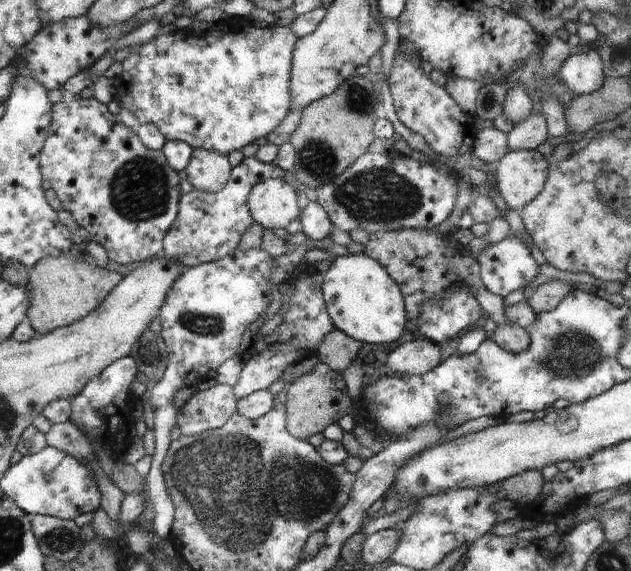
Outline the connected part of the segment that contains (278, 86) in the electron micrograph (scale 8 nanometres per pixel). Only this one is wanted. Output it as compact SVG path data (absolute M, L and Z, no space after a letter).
M250 19L226 21L219 25L219 37L207 31L196 35L190 30L170 28L145 45L136 45L130 57L122 61L122 71L113 78L113 99L128 109L144 125L152 123L166 141L182 141L195 150L214 150L227 155L272 133L291 111L291 69L295 43L294 31L288 26L256 26Z

